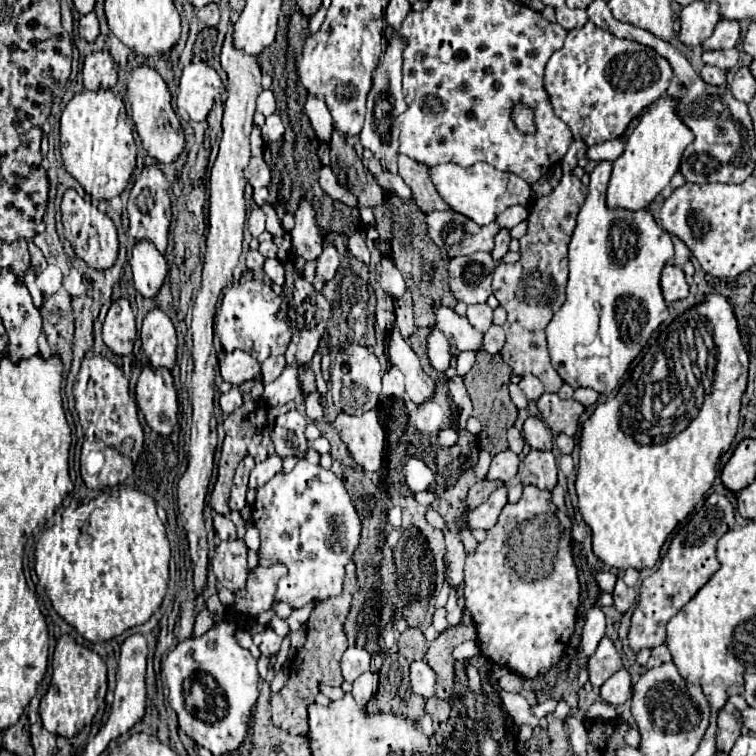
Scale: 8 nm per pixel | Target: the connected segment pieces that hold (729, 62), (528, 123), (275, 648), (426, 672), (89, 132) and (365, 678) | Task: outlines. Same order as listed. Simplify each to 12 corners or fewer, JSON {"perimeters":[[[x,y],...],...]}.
{"perimeters":[[[737,49],[703,53],[707,65],[733,69],[739,61]],[[517,103],[511,119],[521,133],[535,133],[533,109]],[[267,627],[253,637],[263,655],[277,655],[281,637]],[[427,661],[411,663],[411,689],[435,695],[437,675]],[[113,89],[63,109],[63,165],[93,199],[127,187],[135,139]],[[365,671],[355,679],[351,695],[359,705],[375,697],[379,675]]]}

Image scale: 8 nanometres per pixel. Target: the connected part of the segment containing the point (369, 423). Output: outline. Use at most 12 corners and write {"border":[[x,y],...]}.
{"border":[[377,411],[339,413],[333,427],[365,473],[383,465]]}

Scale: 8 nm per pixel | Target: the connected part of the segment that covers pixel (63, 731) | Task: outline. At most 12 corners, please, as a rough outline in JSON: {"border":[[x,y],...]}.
{"border":[[61,635],[41,699],[49,733],[73,737],[107,691],[105,661]]}

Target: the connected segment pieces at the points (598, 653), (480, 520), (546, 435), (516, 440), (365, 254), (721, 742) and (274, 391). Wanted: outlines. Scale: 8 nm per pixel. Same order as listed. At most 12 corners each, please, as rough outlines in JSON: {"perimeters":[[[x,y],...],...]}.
{"perimeters":[[[605,635],[587,661],[589,683],[601,687],[623,667]],[[507,485],[469,511],[469,527],[491,529],[507,505]],[[539,417],[523,427],[531,449],[551,449],[553,433]],[[515,427],[507,431],[509,449],[513,453],[523,451],[523,437]],[[359,231],[347,241],[359,261],[369,263],[369,249]],[[733,713],[717,715],[717,749],[729,753],[741,725]],[[299,366],[287,367],[277,381],[265,385],[263,399],[283,407],[295,399]]]}

